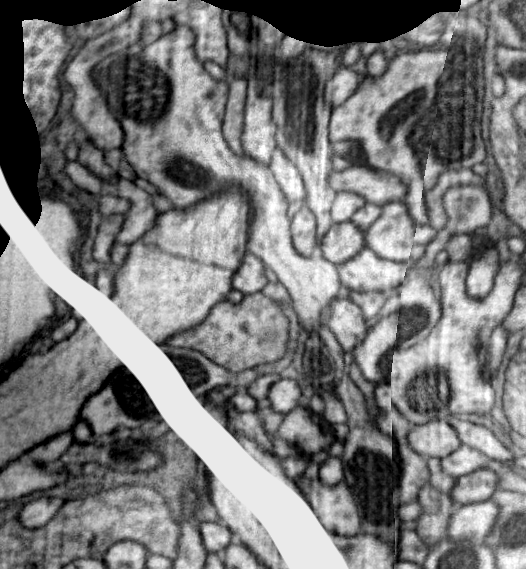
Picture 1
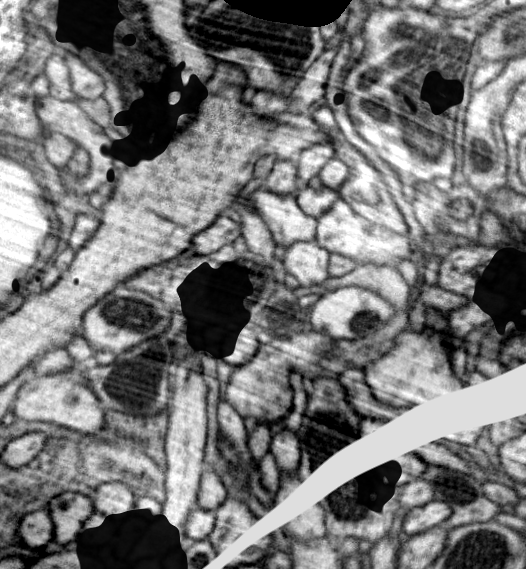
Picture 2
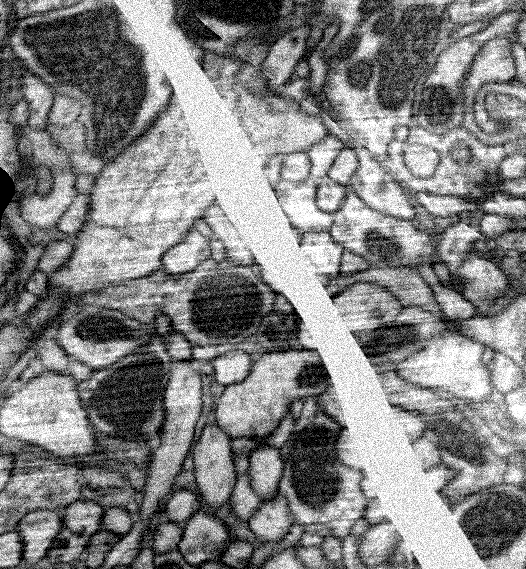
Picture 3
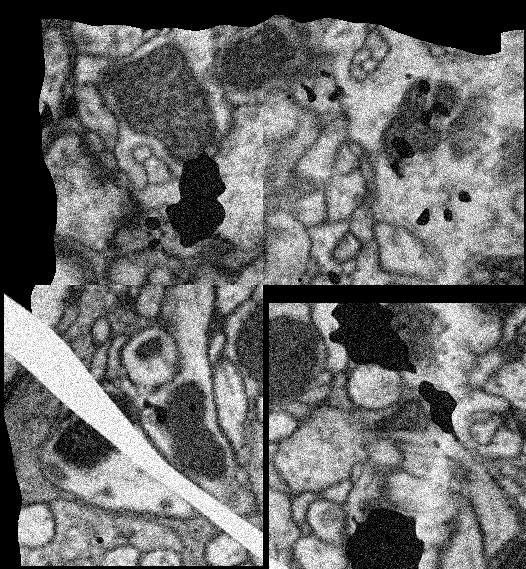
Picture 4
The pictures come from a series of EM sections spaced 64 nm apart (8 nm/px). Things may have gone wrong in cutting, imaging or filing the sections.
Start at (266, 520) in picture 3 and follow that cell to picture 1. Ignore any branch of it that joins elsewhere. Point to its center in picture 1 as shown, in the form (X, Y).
(338, 513)

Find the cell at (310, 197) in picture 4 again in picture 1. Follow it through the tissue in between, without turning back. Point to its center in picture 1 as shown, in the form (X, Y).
(303, 228)

